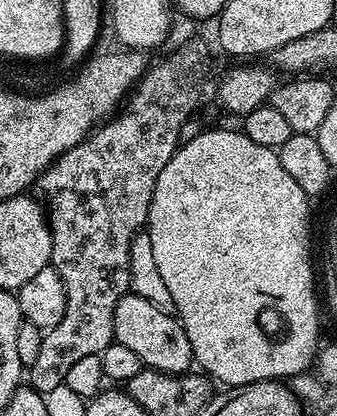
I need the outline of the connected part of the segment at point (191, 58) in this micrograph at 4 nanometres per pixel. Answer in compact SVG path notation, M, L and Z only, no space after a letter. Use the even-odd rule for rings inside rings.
M189 41L186 45L181 45L166 61L161 61L158 65L150 64L146 68L144 75L137 80L128 97L125 98L119 112L110 117L108 121L98 124L92 133L89 133L79 144L71 147L63 155L59 155L48 167L41 172L39 186L41 185L40 196L47 202L47 216L49 219L49 230L51 231L51 267L63 279L63 291L67 291L67 311L63 311L63 319L55 323L41 338L39 356L35 358L35 363L27 366L27 385L39 394L55 391L65 383L67 371L71 371L71 366L79 363L79 359L86 355L100 355L107 346L114 344L113 320L115 319L115 307L119 299L130 292L129 288L129 248L135 239L135 235L146 228L149 220L149 208L151 207L151 195L155 191L155 183L159 179L159 171L171 163L171 159L176 155L179 146L182 144L183 136L181 132L185 129L185 124L189 121L189 116L197 109L197 104L201 101L201 84L205 81L205 76L209 73L209 45L205 41Z

